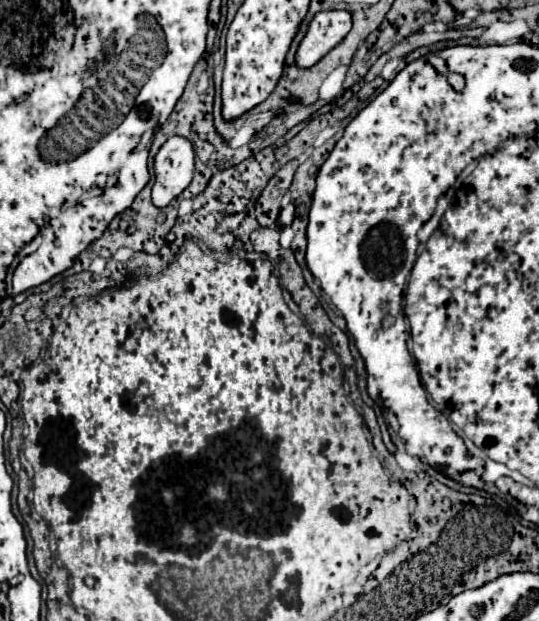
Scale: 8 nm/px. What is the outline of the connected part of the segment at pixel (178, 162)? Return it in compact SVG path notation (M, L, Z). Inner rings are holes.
M171 136L154 158L155 184L153 204L163 208L175 196L179 196L193 178L195 152L187 138Z

